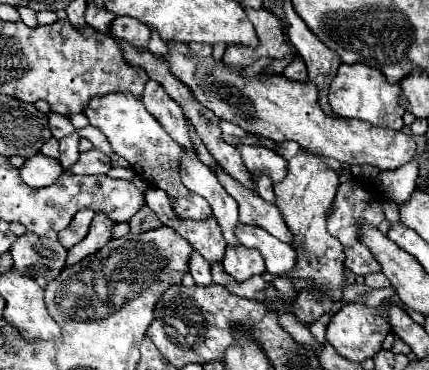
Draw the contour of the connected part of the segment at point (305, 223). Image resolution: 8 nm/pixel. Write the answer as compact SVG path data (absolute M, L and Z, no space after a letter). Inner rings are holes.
M301 149L293 159L287 163L287 175L281 183L273 185L275 191L275 205L279 207L289 231L293 233L291 247L297 251L297 267L283 275L287 279L311 279L313 291L325 291L333 301L341 301L345 289L345 265L343 265L343 249L337 239L327 233L325 211L335 199L335 191L339 187L339 175L331 171L321 157L311 155L309 151Z

